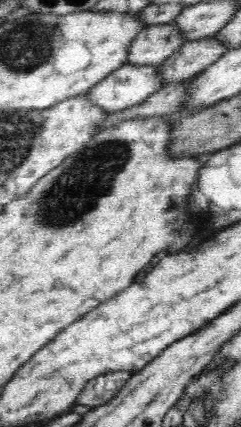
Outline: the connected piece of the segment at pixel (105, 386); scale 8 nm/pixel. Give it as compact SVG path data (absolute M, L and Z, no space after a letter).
M109 371L104 375L97 375L84 385L76 404L90 407L90 410L106 405L133 374L129 371Z

